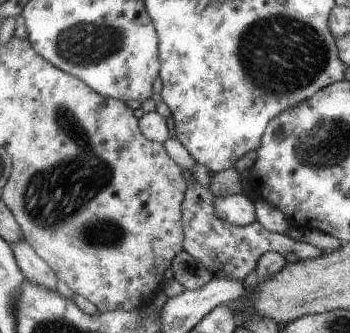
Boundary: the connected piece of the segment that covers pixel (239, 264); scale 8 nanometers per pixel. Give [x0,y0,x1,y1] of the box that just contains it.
[183,178,327,280]

